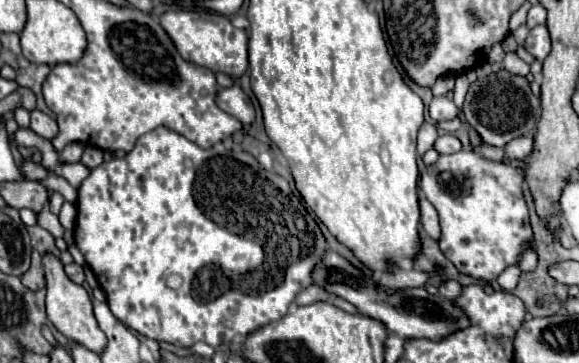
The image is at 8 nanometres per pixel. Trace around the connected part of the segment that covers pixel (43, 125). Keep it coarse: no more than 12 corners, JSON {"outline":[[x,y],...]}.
{"outline":[[31,112],[31,130],[41,138],[57,136],[57,122],[45,112]]}

